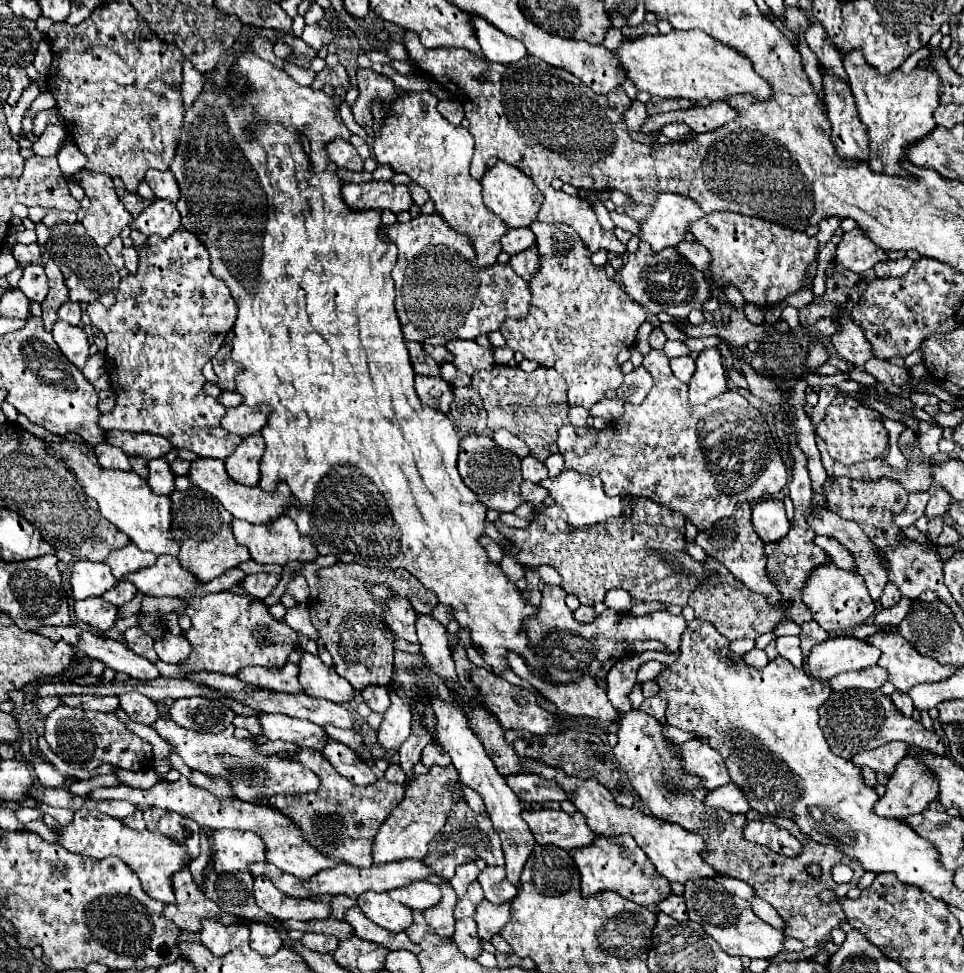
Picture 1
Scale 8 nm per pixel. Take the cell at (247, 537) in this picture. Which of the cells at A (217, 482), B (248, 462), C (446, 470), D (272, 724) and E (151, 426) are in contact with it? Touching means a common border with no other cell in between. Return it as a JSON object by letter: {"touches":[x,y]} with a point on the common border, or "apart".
{"A":{"touches":[257,523]},"B":"apart","C":{"touches":[302,533]},"D":"apart","E":"apart"}

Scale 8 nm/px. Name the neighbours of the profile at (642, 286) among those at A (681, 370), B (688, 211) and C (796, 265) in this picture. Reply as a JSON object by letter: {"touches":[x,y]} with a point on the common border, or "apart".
{"A":"apart","B":{"touches":[656,251]},"C":{"touches":[708,280]}}

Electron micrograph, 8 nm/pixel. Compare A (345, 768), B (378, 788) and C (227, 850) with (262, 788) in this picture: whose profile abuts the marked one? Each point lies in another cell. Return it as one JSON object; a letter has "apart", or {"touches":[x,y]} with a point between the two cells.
{"A":"apart","B":{"touches":[298,794]},"C":"apart"}

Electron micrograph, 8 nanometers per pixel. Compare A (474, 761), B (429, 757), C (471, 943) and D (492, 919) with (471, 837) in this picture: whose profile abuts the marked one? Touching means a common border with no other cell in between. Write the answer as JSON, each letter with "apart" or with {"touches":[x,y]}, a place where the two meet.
{"A":{"touches":[498,835]},"B":"apart","C":"apart","D":"apart"}

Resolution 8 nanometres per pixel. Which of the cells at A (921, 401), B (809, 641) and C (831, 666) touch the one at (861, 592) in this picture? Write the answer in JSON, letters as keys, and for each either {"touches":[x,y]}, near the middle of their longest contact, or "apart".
{"A":"apart","B":{"touches":[821,627]},"C":{"touches":[838,633]}}

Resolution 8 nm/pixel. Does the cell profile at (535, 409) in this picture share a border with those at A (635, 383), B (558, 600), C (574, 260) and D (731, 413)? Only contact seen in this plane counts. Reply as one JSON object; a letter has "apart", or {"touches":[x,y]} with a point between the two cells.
{"A":"apart","B":"apart","C":{"touches":[562,377]},"D":{"touches":[557,436]}}

